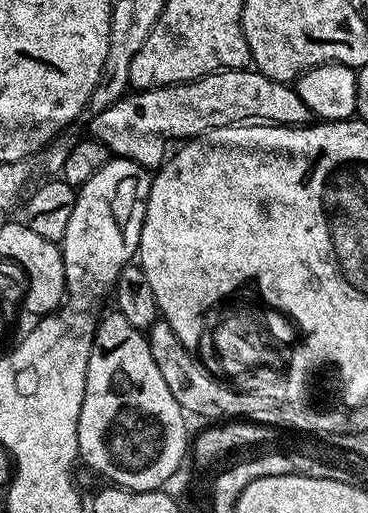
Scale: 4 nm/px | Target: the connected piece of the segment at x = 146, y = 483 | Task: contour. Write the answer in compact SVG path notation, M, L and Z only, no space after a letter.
M109 311L109 315L107 312L96 324L96 333L92 337L86 369L86 393L82 397L82 413L78 417L79 458L109 484L130 491L159 491L189 454L189 420L178 401L174 401L174 393L170 393L158 365L154 365L154 353L150 353L147 334L134 329L120 311Z

